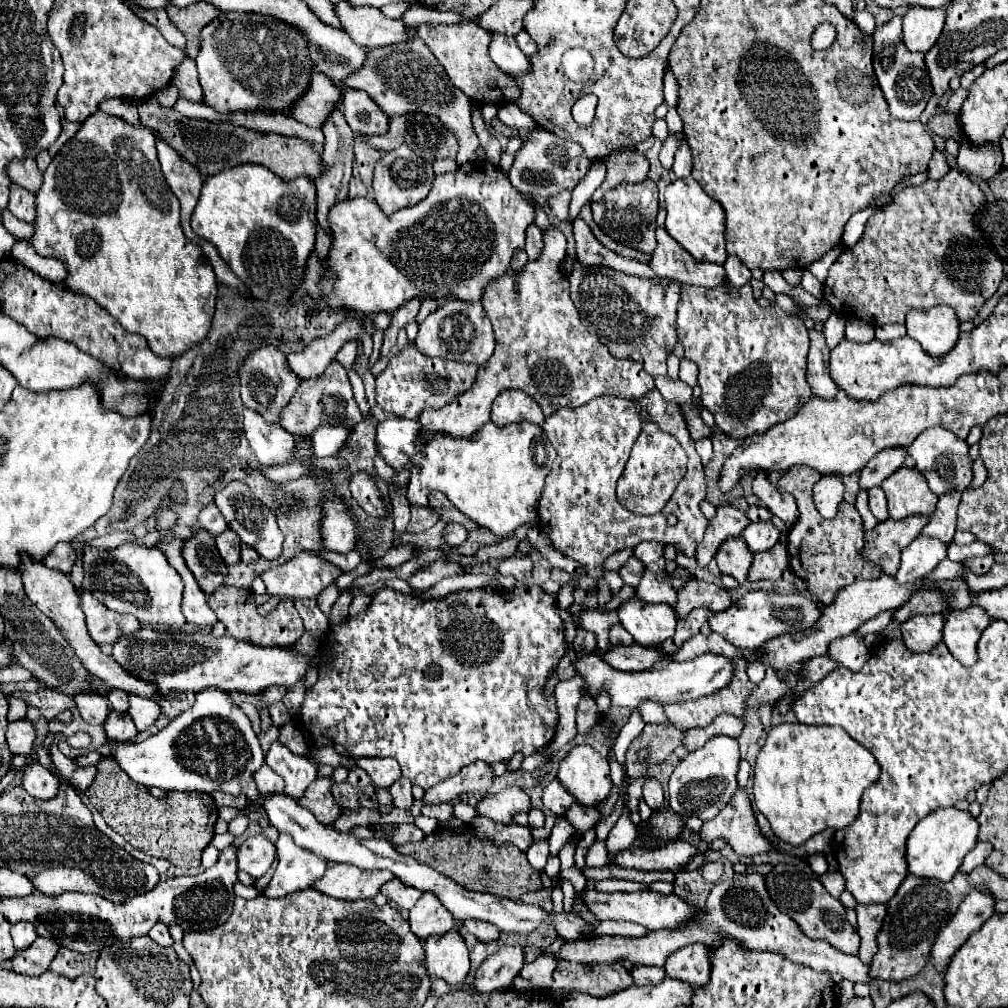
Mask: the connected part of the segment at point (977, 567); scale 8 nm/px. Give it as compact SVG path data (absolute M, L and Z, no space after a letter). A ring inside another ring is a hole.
M994 554L972 556L972 558L966 558L962 564L964 564L966 570L970 570L970 572L982 576L982 574L986 574L986 572L992 568L992 564L994 564Z

